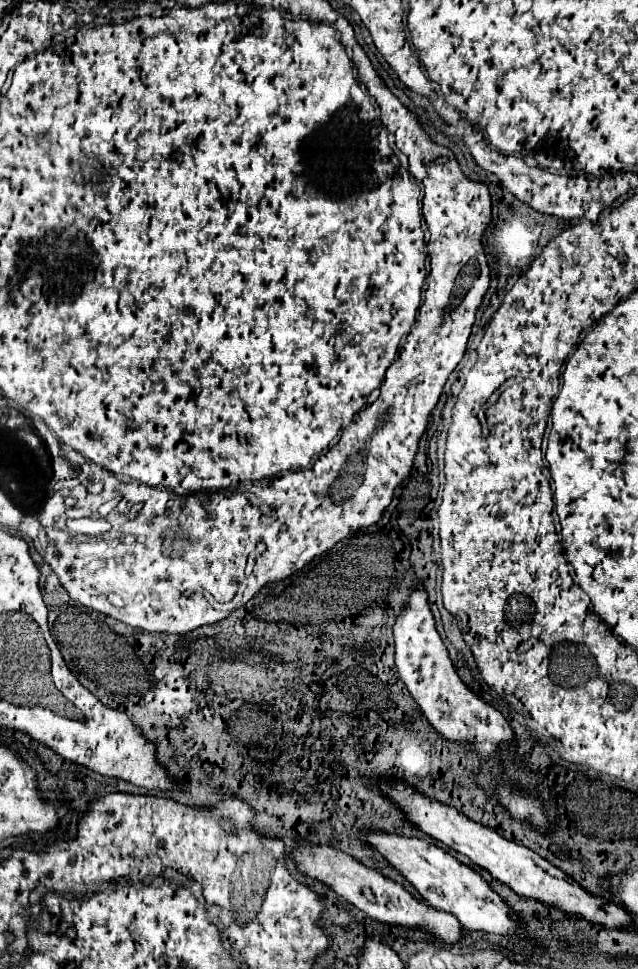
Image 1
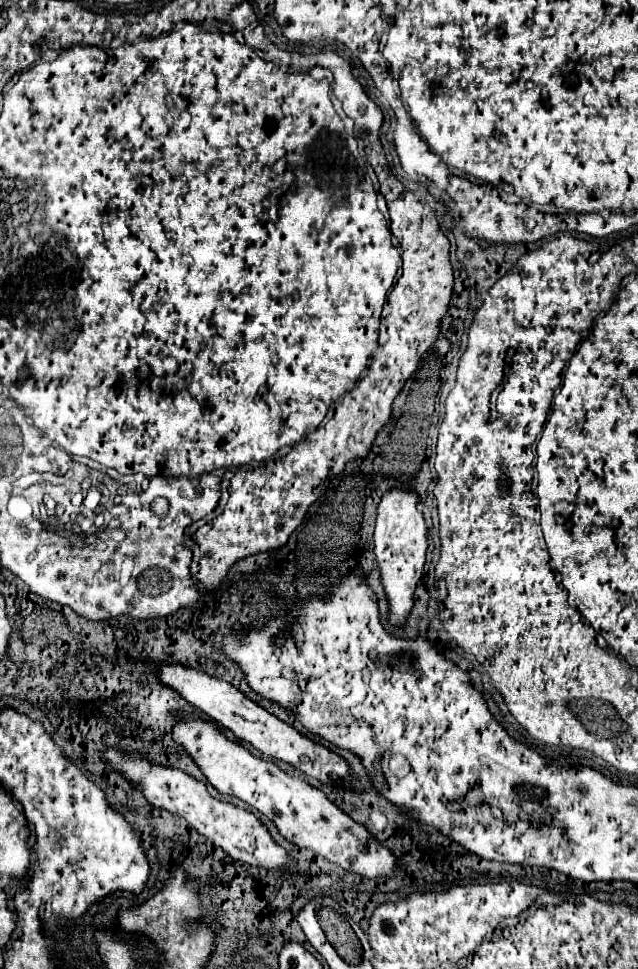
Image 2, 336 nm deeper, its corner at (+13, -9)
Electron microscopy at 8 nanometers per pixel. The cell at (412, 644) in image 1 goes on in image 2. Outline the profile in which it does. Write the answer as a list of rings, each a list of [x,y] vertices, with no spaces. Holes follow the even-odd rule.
[[[389,487],[377,505],[375,525],[375,555],[381,567],[381,583],[391,605],[391,623],[399,625],[413,609],[413,593],[417,581],[423,577],[425,551],[427,551],[427,525],[423,513],[417,509],[419,495],[413,489]]]

